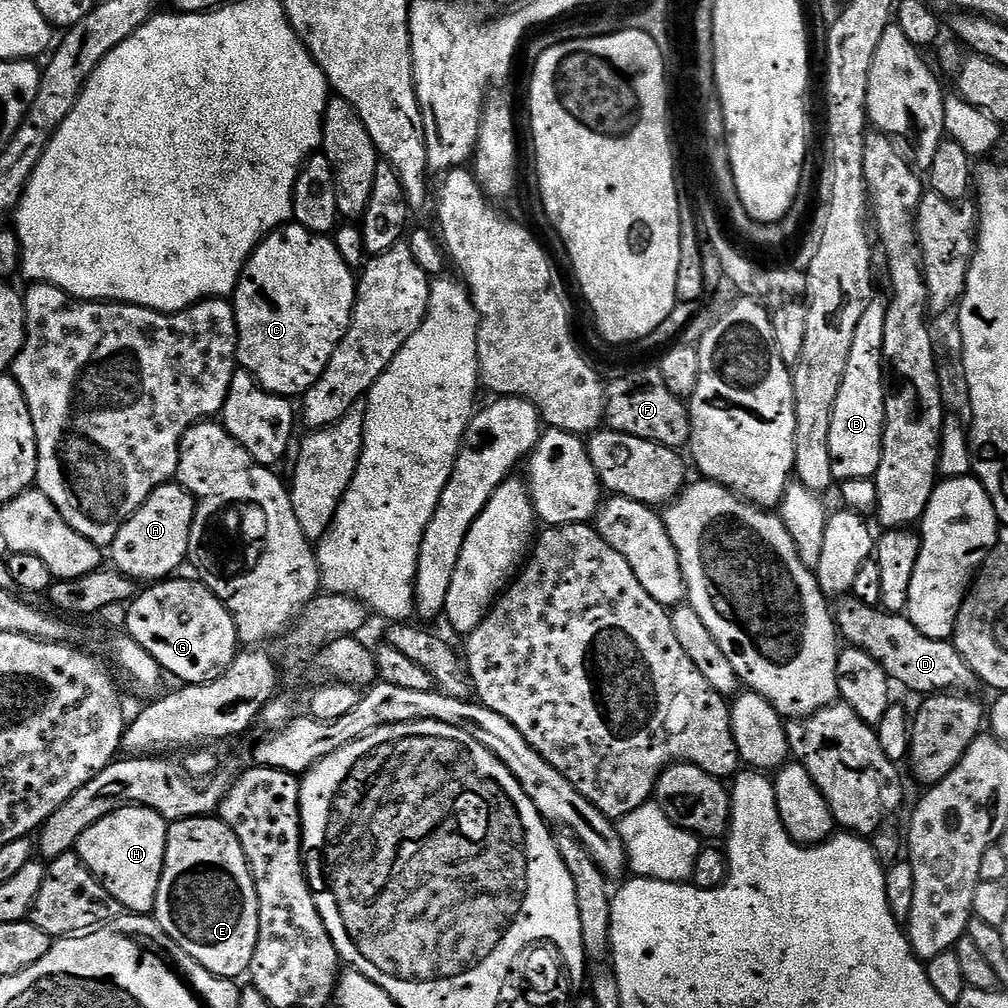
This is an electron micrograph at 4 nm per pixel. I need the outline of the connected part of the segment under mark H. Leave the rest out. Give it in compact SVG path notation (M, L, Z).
M119 808L94 822L78 838L75 853L106 886L121 909L132 914L148 914L155 909L158 882L164 869L169 821L152 808Z

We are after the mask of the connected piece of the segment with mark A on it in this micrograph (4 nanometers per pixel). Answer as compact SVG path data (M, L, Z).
M169 482L158 486L146 498L144 505L118 530L110 545L111 563L122 574L137 582L159 582L167 580L180 567L185 567L190 546L190 526L194 522L197 501L192 493Z

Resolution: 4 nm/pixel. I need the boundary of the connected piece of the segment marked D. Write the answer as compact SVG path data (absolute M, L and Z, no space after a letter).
M845 594L835 601L834 619L837 633L842 637L843 643L870 654L870 658L874 658L874 662L878 662L878 666L886 670L889 681L897 685L900 683L912 692L924 692L920 694L951 691L968 694L973 691L972 687L977 687L974 670L966 666L955 643L926 638L926 634L922 634L918 626L908 621L907 615L885 612L879 606L871 608L858 602L856 596Z

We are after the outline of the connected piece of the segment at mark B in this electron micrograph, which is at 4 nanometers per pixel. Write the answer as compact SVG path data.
M879 298L866 306L866 314L854 330L854 346L850 346L850 362L846 362L846 378L842 378L842 390L838 390L838 402L834 402L834 414L830 422L830 458L833 481L873 479L882 462L884 441L884 359L882 358L882 334L886 326L886 304Z

